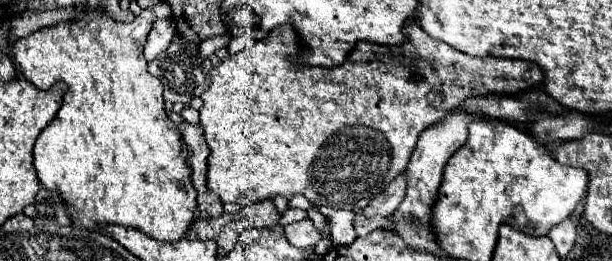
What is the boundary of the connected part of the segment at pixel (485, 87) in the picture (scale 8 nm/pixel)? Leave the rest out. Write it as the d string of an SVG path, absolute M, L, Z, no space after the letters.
M415 18L405 22L403 32L407 34L407 40L399 46L379 46L379 44L369 44L369 42L357 42L355 48L349 52L349 58L335 68L321 68L321 66L307 66L303 62L297 62L297 56L305 54L305 48L299 42L299 34L293 32L293 27L289 24L280 26L280 33L270 34L263 40L257 40L253 44L253 48L241 50L233 56L229 56L227 60L223 60L219 66L215 66L211 70L211 86L201 94L203 98L203 106L199 110L201 114L201 124L205 130L205 138L207 144L211 148L209 154L209 172L207 172L207 188L211 192L215 192L221 202L235 202L241 206L249 206L255 202L261 202L265 198L273 198L273 196L285 196L287 200L293 194L303 194L309 202L313 204L323 204L323 206L347 206L349 210L359 210L365 208L367 202L371 202L381 190L385 190L385 186L389 186L389 182L403 172L403 168L409 162L409 156L415 148L415 142L419 138L419 134L437 124L449 110L461 106L463 98L473 96L473 94L489 94L489 92L501 92L501 94L515 94L515 92L523 92L529 86L537 86L543 82L543 70L533 64L533 62L525 62L525 60L511 60L511 58L501 58L501 68L483 68L485 60L483 58L473 58L467 56L455 48L451 48L449 44L435 40L431 36L425 34L425 30L421 30L421 26L417 24Z

